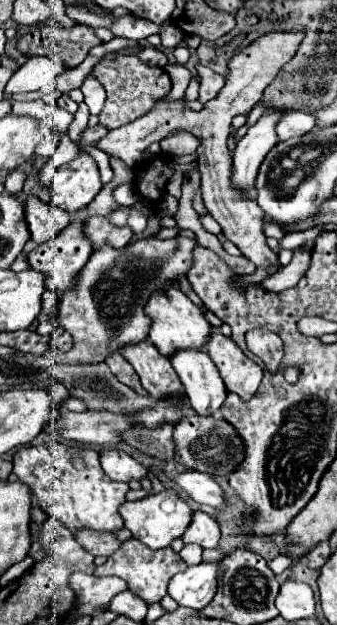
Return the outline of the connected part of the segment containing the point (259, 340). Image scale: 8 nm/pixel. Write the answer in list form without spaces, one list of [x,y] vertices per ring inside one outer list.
[[[256,328],[250,330],[246,334],[246,344],[252,346],[250,352],[258,358],[262,358],[266,362],[266,368],[270,370],[270,374],[276,374],[280,368],[280,362],[284,358],[284,350],[282,350],[282,340],[278,338],[278,334],[266,330],[266,328]]]

